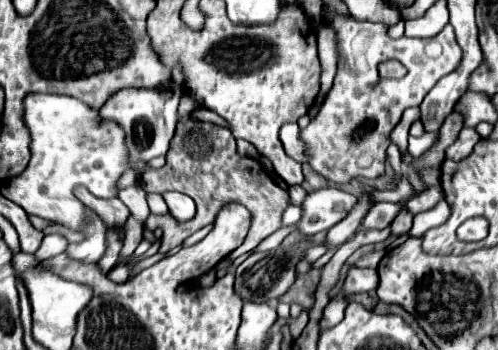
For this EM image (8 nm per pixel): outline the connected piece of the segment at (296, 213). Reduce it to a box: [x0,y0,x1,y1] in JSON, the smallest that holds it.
[282,206,302,226]

